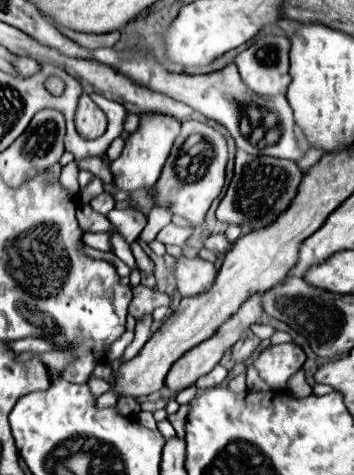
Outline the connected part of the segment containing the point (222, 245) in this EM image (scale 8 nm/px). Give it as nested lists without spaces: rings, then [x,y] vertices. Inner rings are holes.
[[[217,233],[205,241],[205,247],[217,254],[224,254],[231,246],[224,233]]]

